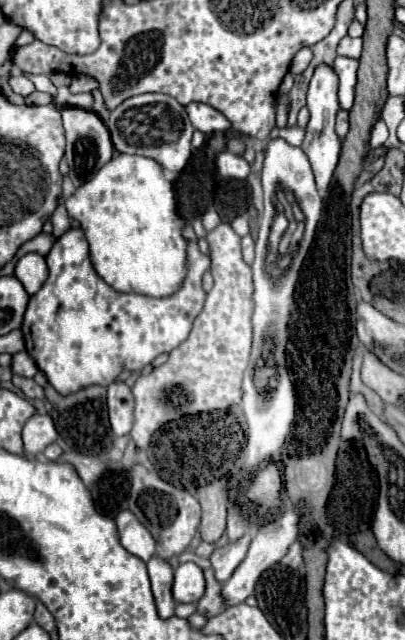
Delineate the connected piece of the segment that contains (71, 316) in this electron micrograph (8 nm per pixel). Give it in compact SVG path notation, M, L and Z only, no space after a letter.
M83 229L63 233L45 261L49 277L41 289L29 297L21 333L27 353L59 395L71 395L89 385L107 387L123 369L141 371L157 355L181 345L203 309L205 291L199 281L211 263L211 259L199 251L197 239L187 239L187 275L183 283L175 293L155 299L139 293L119 293L107 285L91 263Z

